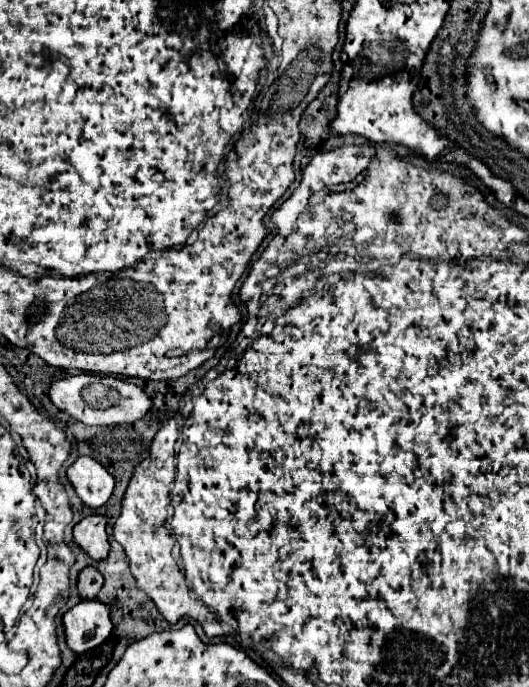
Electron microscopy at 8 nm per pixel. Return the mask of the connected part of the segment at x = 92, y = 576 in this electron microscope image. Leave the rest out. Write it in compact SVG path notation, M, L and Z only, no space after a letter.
M86 566L86 568L78 574L78 594L80 594L80 598L84 598L84 600L94 600L96 594L100 592L100 588L102 588L102 582L104 582L102 574L100 574L96 568Z

